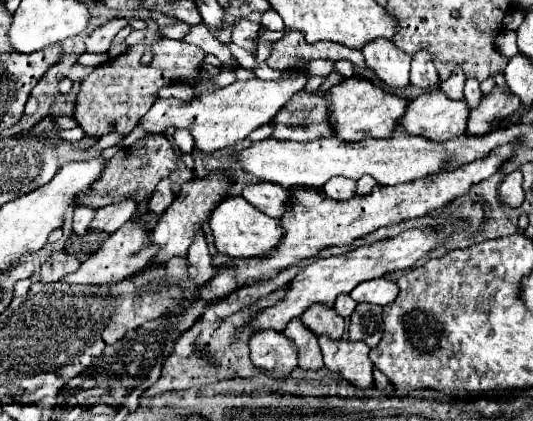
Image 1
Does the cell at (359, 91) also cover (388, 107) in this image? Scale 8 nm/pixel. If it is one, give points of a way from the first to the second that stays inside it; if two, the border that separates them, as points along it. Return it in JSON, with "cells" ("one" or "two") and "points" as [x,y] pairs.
{"cells":"one","points":[[372,95]]}

